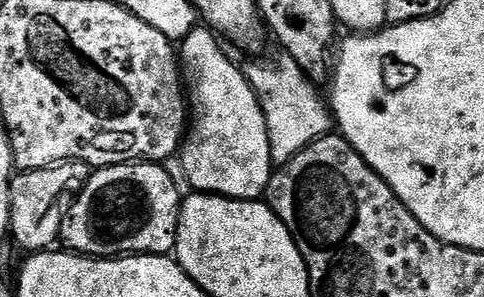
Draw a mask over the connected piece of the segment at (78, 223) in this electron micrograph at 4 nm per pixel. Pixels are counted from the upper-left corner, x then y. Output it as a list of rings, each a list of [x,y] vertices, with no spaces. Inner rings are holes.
[[[131,162],[128,164],[113,164],[112,166],[108,166],[107,168],[100,168],[89,173],[90,181],[87,182],[86,185],[82,188],[82,193],[79,194],[78,197],[75,198],[74,201],[69,201],[68,207],[65,209],[64,215],[62,217],[62,234],[60,237],[61,243],[65,245],[69,251],[77,252],[79,256],[92,256],[95,258],[117,258],[120,256],[165,256],[167,254],[173,253],[174,247],[176,246],[176,238],[178,237],[178,216],[182,212],[182,201],[184,197],[180,195],[180,193],[176,190],[176,186],[172,182],[172,178],[168,178],[168,174],[166,173],[165,167],[161,163],[158,162]]]

